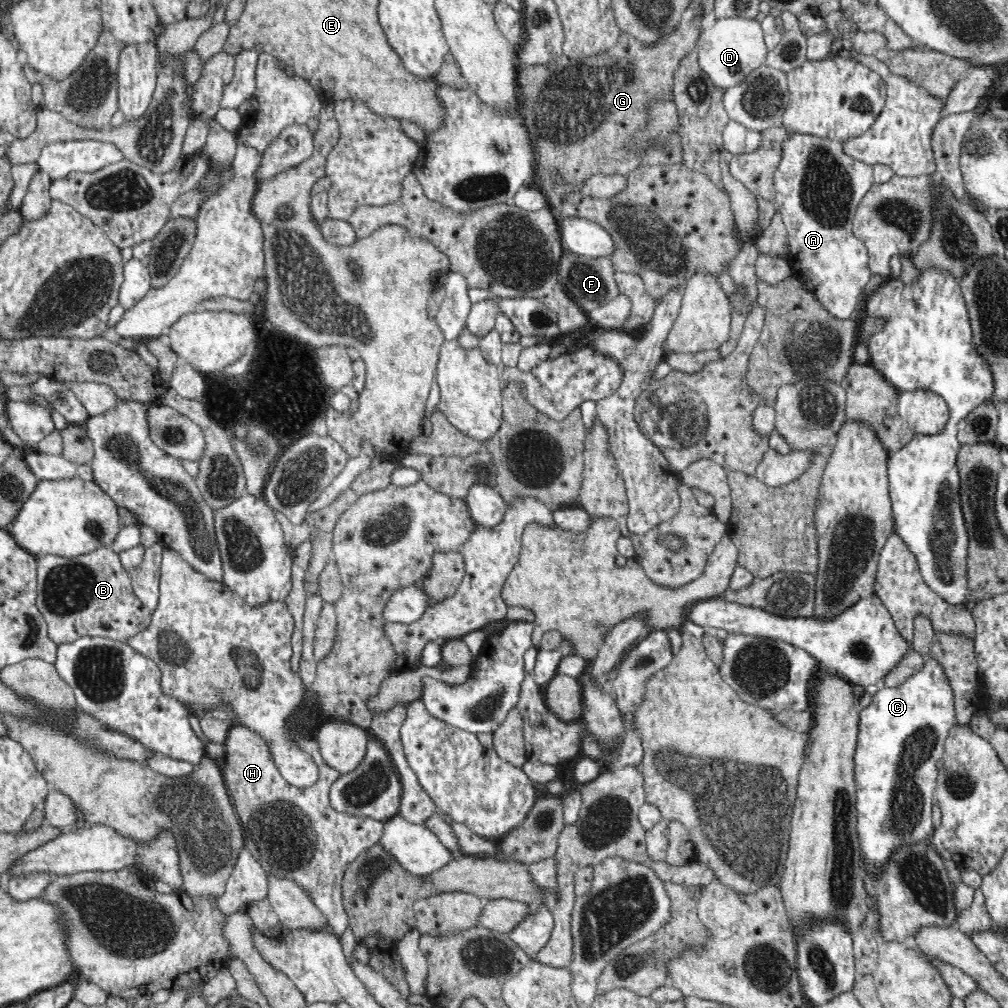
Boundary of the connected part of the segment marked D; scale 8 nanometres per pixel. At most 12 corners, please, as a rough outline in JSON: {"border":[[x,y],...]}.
{"border":[[714,18],[697,42],[724,91],[771,55],[756,18]]}

